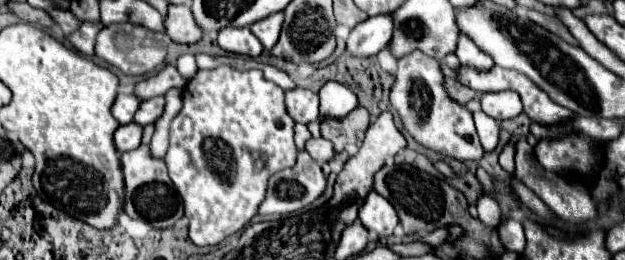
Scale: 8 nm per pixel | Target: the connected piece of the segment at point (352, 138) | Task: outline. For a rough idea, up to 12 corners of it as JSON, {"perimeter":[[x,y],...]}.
{"perimeter":[[367,109],[321,123],[321,135],[337,151],[359,143],[367,131]]}

